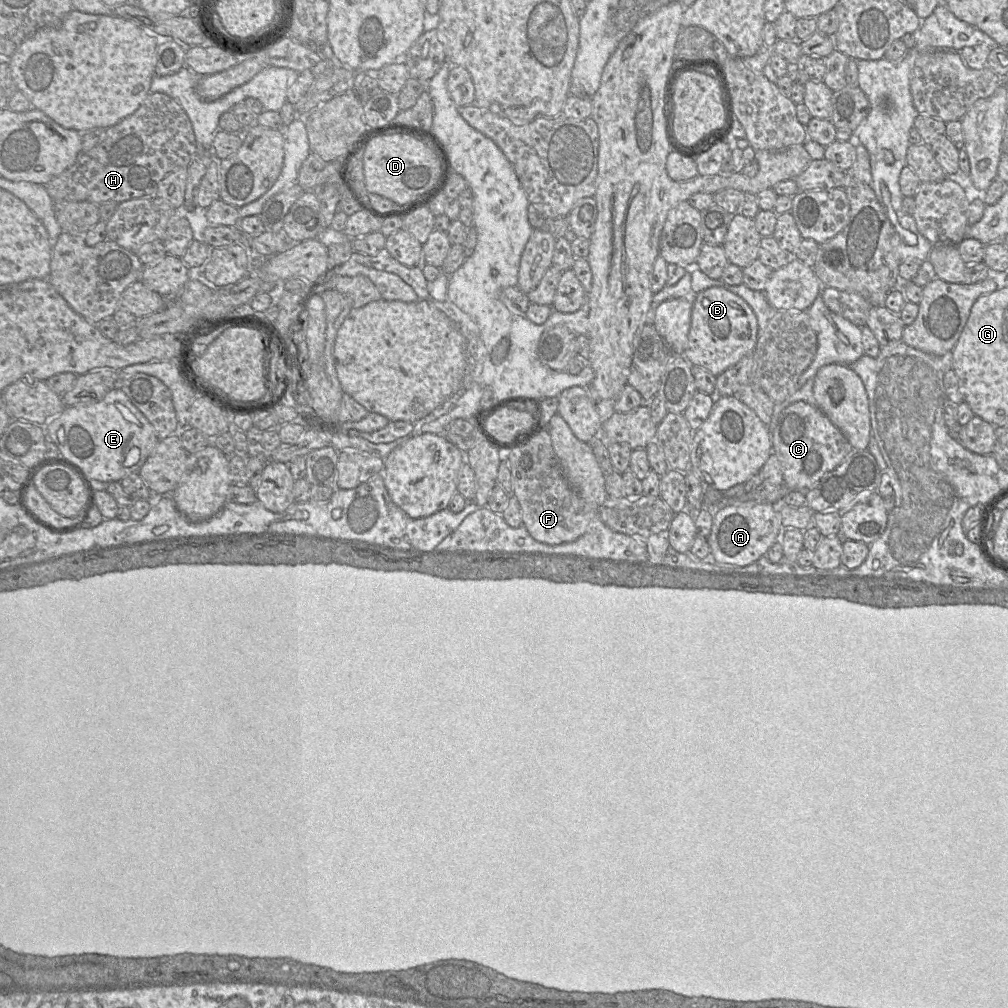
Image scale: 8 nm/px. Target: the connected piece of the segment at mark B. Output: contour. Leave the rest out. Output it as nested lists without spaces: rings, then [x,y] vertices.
[[[711,287],[695,297],[683,355],[693,366],[704,368],[717,377],[745,356],[753,355],[757,336],[758,322],[750,306],[722,287]]]

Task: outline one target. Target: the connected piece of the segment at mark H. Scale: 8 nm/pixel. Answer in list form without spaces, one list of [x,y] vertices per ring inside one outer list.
[[[149,93],[133,114],[106,129],[104,139],[99,144],[87,152],[81,152],[71,167],[44,185],[54,201],[122,203],[145,196],[156,196],[160,181],[169,173],[188,167],[196,154],[196,137],[183,107],[167,94]]]

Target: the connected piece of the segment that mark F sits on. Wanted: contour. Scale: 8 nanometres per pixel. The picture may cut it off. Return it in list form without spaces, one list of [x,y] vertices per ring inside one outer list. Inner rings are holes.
[[[538,425],[537,428],[533,431],[533,433],[524,441],[524,443],[512,449],[507,456],[508,456],[508,466],[510,468],[511,475],[512,475],[512,487],[513,487],[512,495],[514,495],[517,498],[521,506],[522,522],[523,522],[522,524],[524,524],[524,526],[526,527],[526,529],[528,530],[528,532],[531,534],[533,538],[535,538],[538,541],[548,543],[548,544],[560,544],[560,543],[570,542],[570,541],[573,541],[579,538],[581,535],[583,535],[587,531],[592,520],[594,520],[595,518],[599,518],[598,516],[599,509],[595,508],[595,504],[591,504],[587,500],[585,500],[568,483],[563,473],[563,470],[561,468],[561,465],[559,463],[559,460],[554,453],[551,437],[547,429],[544,428],[543,425]]]

